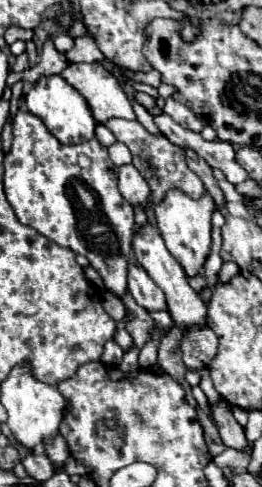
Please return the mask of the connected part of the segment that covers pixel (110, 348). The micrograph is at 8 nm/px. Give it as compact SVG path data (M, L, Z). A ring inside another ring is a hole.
M108 341L108 343L104 345L102 361L104 361L106 365L110 365L110 367L118 367L120 361L122 361L122 355L124 355L122 347L120 347L118 343L114 343L114 341Z

